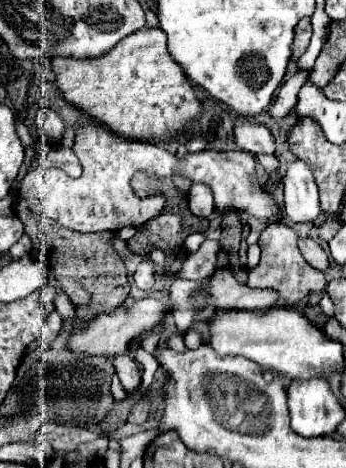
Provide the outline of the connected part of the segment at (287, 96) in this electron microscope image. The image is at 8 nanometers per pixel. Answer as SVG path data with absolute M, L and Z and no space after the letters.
M297 70L297 74L291 76L291 80L287 80L281 90L279 90L279 96L277 100L269 106L269 114L273 118L281 118L285 116L297 102L297 92L301 90L301 86L305 84L305 80L309 78L309 70Z

